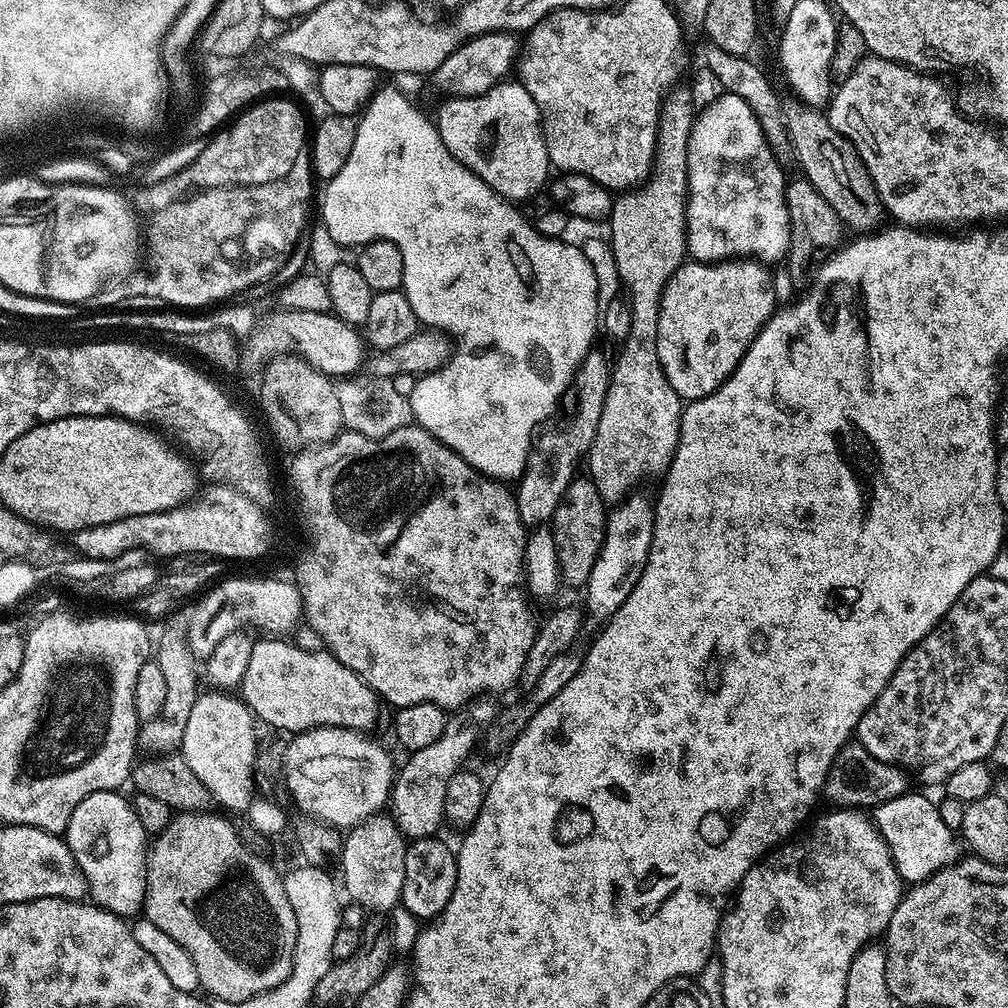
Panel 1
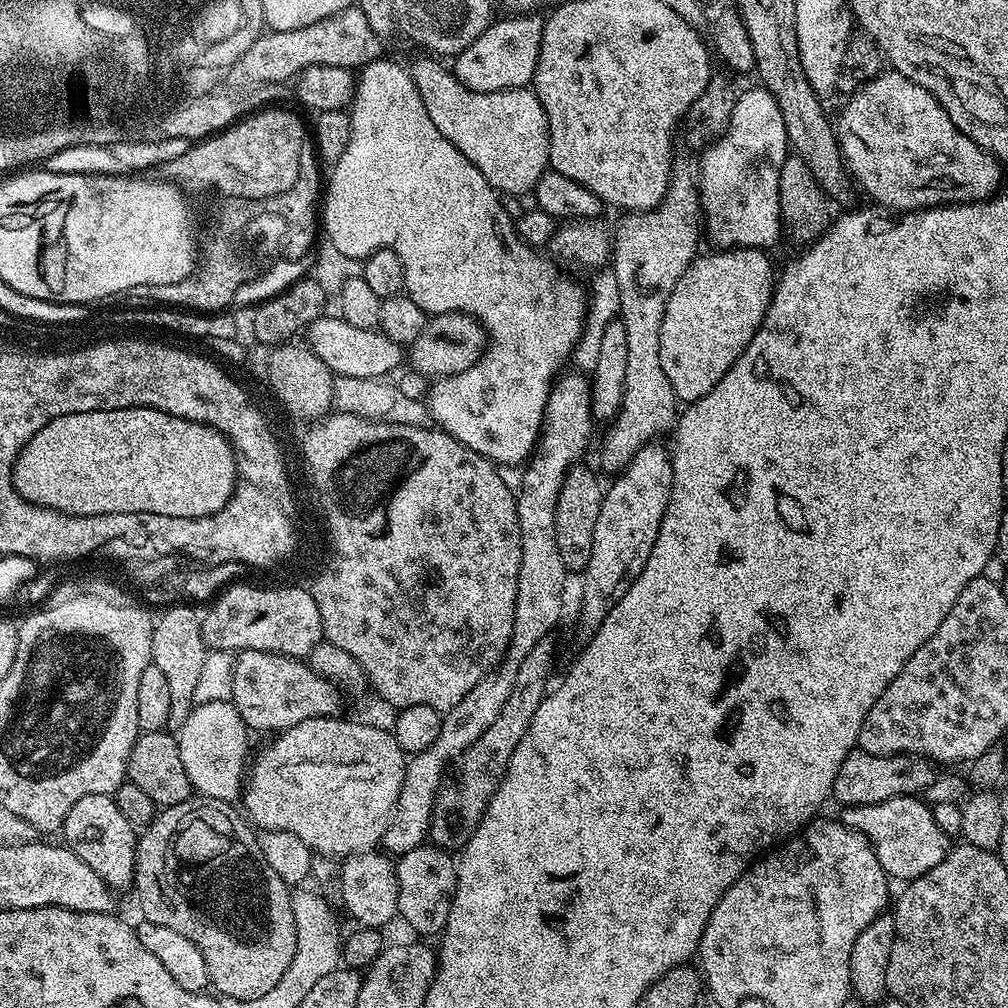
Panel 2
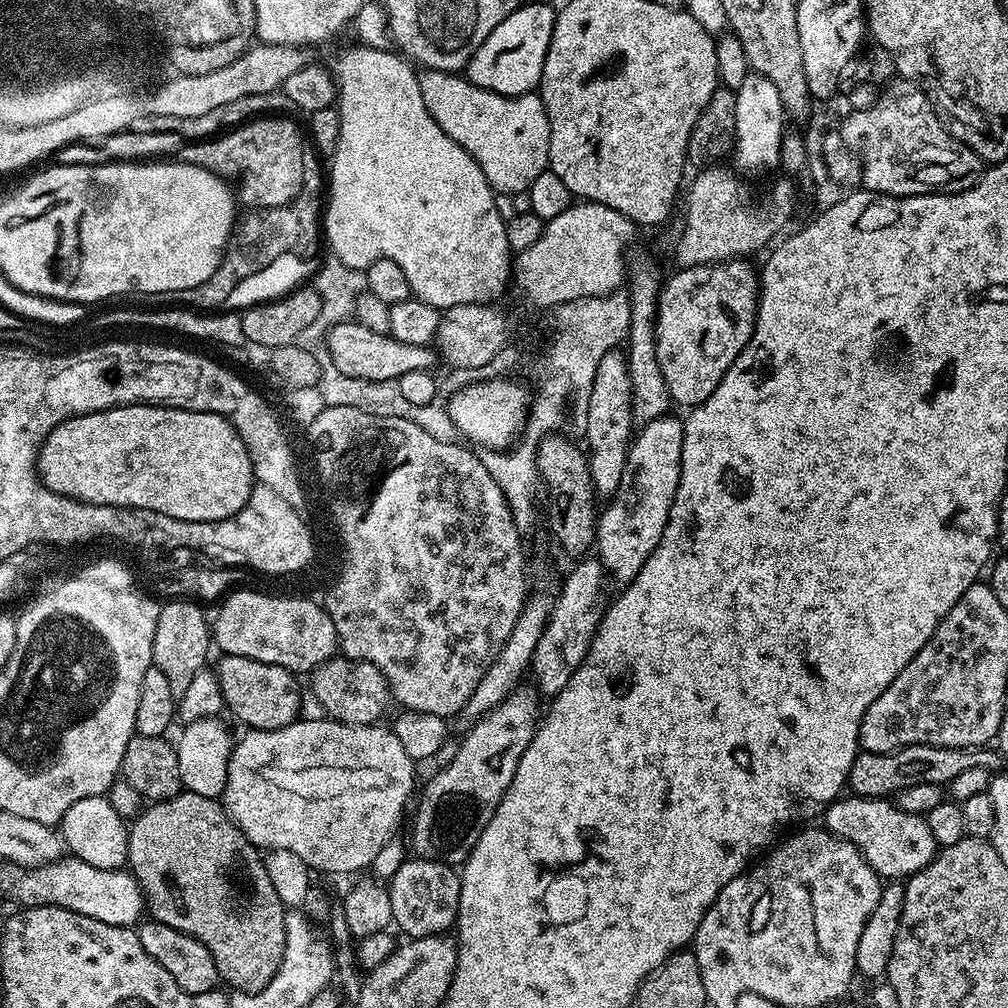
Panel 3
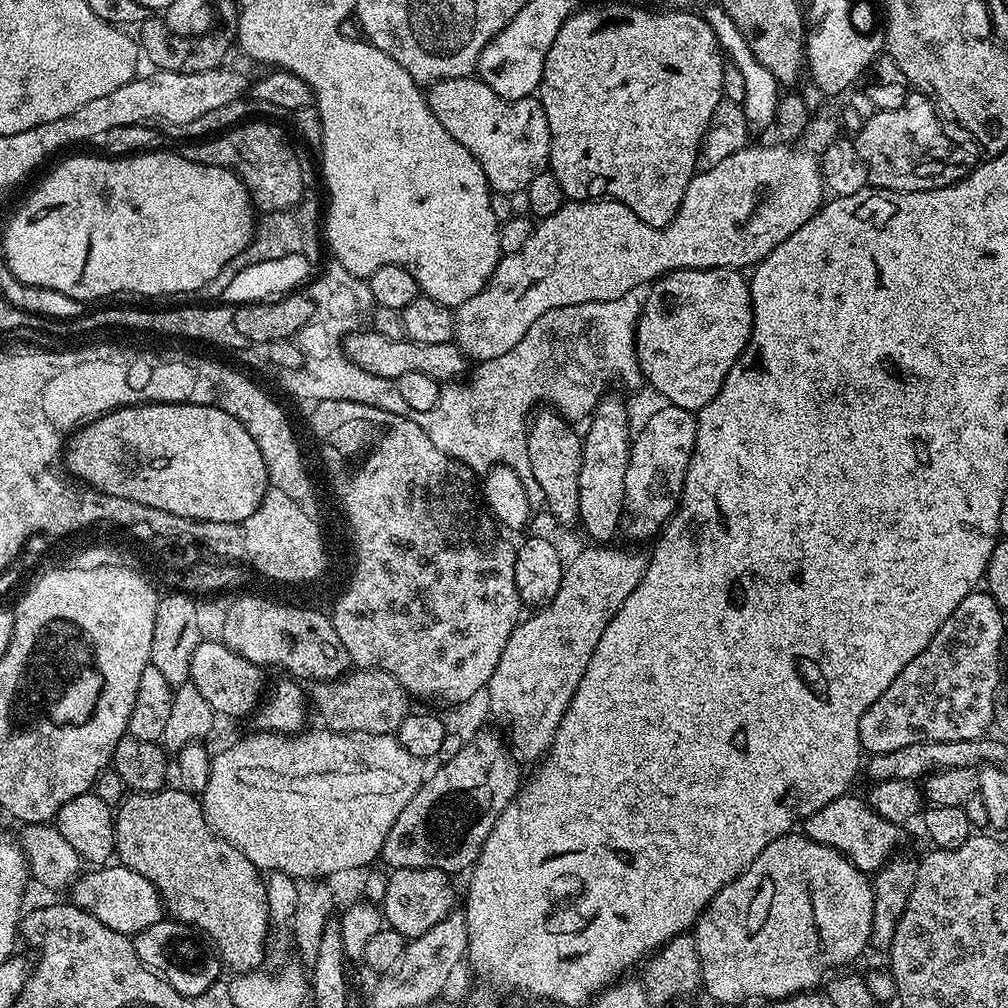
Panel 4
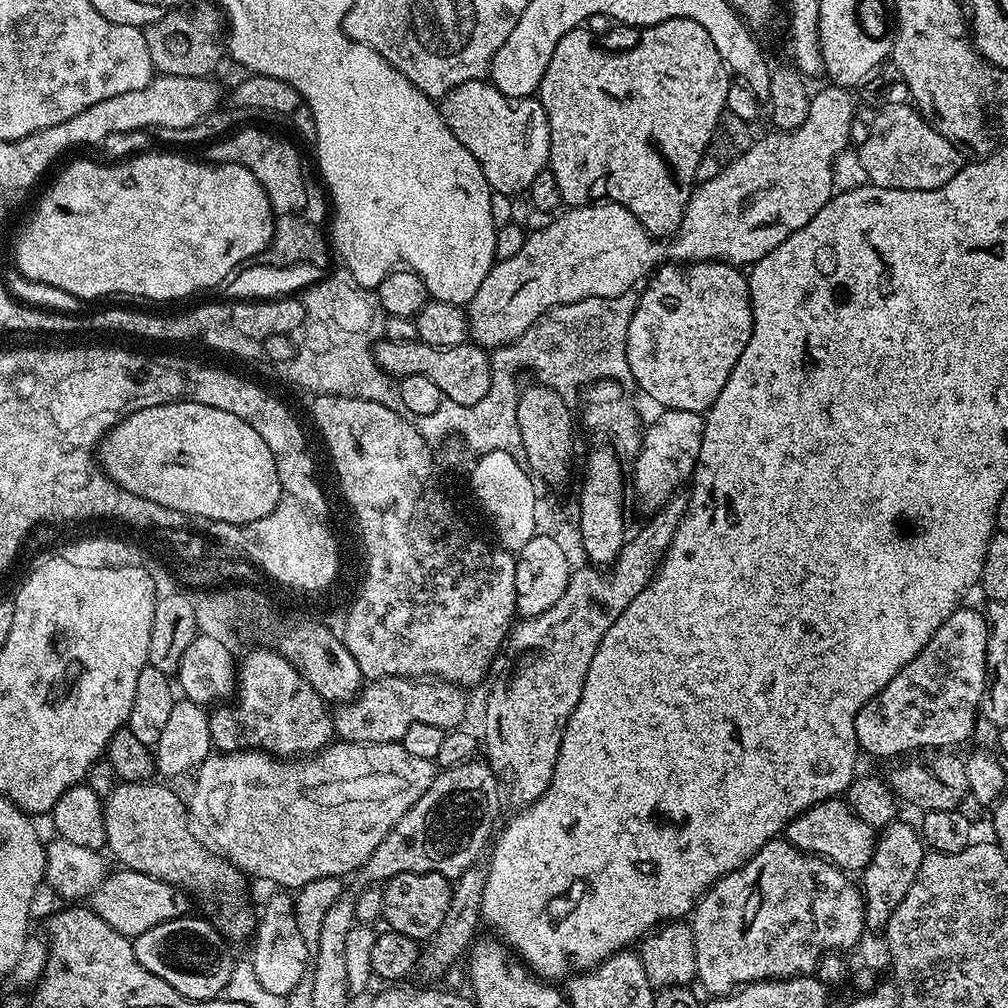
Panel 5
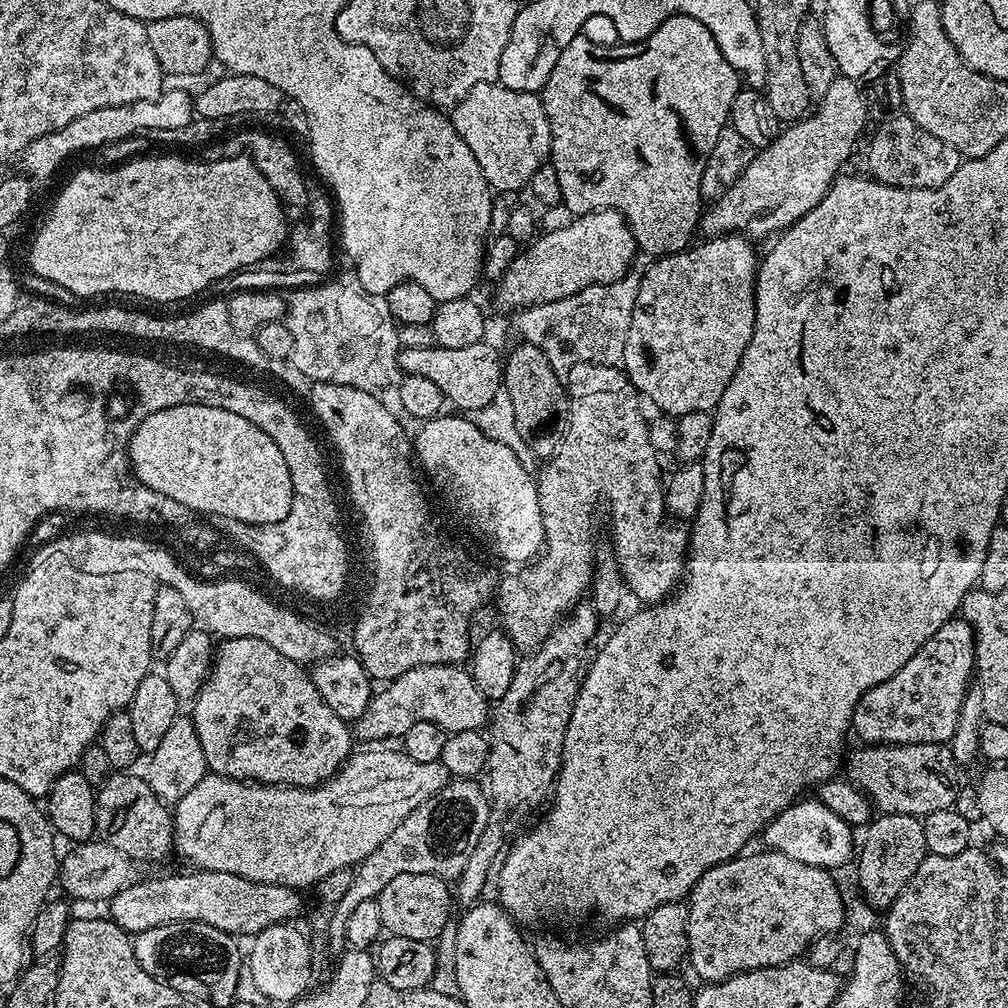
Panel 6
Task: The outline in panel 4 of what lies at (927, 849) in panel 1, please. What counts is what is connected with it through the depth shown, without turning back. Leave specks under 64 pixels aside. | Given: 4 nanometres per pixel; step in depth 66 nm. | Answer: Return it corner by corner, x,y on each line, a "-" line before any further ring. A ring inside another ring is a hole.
849,794
834,798
834,802
826,802
822,810
810,814
803,821
802,832
809,840
841,852
858,871
874,874
899,849
896,847
900,844
902,828
880,817
861,797
860,800
855,794

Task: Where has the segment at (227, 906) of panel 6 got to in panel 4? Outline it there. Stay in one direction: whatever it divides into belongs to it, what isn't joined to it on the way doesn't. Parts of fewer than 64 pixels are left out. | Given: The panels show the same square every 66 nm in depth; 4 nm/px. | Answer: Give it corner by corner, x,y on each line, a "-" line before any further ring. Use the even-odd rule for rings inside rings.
119,862
111,866
96,866
88,871
77,876
70,885
71,903
86,910
86,914
98,918
98,922
110,926
110,930
118,930
123,936
132,938
136,933
146,930
146,926
154,926
154,922
165,915
164,901
158,890
149,880
142,878
142,874
125,868

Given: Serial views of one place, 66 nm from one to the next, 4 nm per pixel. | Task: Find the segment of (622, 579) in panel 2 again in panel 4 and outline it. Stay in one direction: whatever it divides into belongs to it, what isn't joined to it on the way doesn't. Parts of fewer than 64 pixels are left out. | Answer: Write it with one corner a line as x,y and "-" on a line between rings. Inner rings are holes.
669,404
662,406
635,433
627,463
620,530
632,540
653,539
679,507
697,437
695,413

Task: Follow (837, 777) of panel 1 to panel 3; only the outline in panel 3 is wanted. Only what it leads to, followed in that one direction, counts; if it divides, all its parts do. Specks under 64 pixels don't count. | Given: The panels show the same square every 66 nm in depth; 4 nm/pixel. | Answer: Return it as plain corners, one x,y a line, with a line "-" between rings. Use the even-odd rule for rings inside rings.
915,744
899,748
896,752
866,752
857,751
854,762
850,766
847,787
851,795
865,796
871,800
892,798
910,786
923,783
934,783
941,786
951,785
958,774
965,770
978,770
985,768
990,774
1001,771
1006,764
1005,757
1001,756
995,747
983,748
939,748
938,746
926,746

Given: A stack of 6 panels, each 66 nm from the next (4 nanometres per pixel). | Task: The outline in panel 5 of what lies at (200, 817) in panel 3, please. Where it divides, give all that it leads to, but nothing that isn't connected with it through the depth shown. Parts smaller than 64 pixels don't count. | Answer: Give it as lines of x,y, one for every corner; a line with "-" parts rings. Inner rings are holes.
139,780
117,783
103,801
107,851
112,851
125,869
165,880
193,897
209,896
217,900
214,920
220,931
229,941
247,941
258,920
240,897
245,873
198,839
185,801
180,801
178,793
171,792
164,784
152,783

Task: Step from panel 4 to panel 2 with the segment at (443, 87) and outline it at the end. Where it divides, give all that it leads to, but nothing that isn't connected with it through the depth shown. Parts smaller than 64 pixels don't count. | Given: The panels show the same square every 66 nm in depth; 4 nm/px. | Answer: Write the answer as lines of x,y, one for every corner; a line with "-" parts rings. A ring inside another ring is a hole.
428,59
432,60
414,61
410,64
410,71
434,126
438,126
438,130
442,130
442,134
450,138
450,142
458,146
458,150
462,150
462,154
466,154
466,158
470,158
474,166
478,166
482,178
486,178
486,182
490,182
490,186
496,189
497,193
509,192
512,198
517,198
524,192
533,191
538,178
542,178
542,174
549,167
548,119
535,91
528,88
507,88
501,92
475,92
462,86
456,75
449,69
447,72
440,65
443,63
439,59

